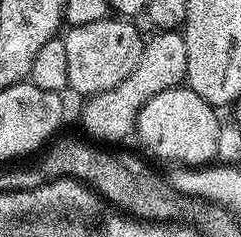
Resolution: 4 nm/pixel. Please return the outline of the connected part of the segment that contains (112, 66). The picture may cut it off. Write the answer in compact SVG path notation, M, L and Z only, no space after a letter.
M110 16L96 23L71 26L62 35L69 59L69 87L72 91L90 96L111 90L121 84L137 68L143 55L144 35L139 35L136 23L119 16Z

